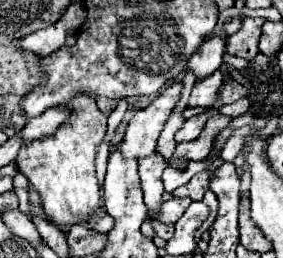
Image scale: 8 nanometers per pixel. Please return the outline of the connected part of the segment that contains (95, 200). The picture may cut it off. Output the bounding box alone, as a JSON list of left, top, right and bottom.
[16,94,106,232]

